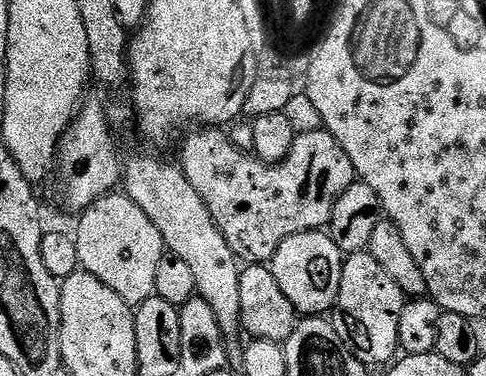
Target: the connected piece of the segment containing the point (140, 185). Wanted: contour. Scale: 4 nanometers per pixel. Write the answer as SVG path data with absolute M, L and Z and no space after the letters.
M131 155L128 159L126 156L121 167L122 190L137 204L141 213L145 213L145 217L157 225L164 248L170 254L181 257L181 261L193 269L198 298L209 301L213 313L217 313L221 333L228 341L235 341L241 335L241 260L235 256L233 249L229 249L201 193L189 185L182 166L172 163L166 163L155 155Z

